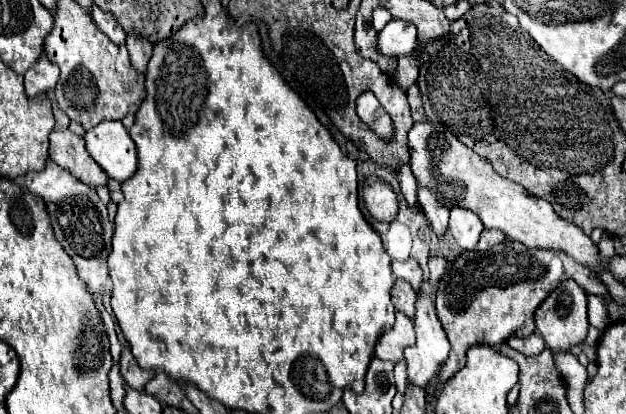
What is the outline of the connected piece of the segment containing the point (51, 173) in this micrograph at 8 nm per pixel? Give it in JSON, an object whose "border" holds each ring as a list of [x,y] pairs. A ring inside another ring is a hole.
{"border":[[[47,160],[45,170],[41,170],[41,172],[27,172],[23,184],[25,184],[27,190],[31,190],[33,194],[39,194],[47,202],[53,232],[55,232],[57,240],[61,242],[61,246],[65,248],[65,252],[75,262],[75,268],[77,268],[77,274],[81,276],[81,280],[93,292],[95,302],[97,302],[97,310],[103,318],[103,324],[107,328],[107,336],[109,336],[109,342],[111,342],[111,356],[114,362],[119,363],[121,344],[119,344],[115,328],[113,328],[115,322],[113,322],[113,316],[103,308],[101,298],[97,294],[99,286],[109,276],[107,274],[107,256],[111,252],[111,236],[113,236],[113,222],[109,222],[109,218],[107,218],[105,204],[99,200],[97,192],[91,186],[81,184],[81,180],[77,180],[73,174],[65,172],[53,160]]]}

